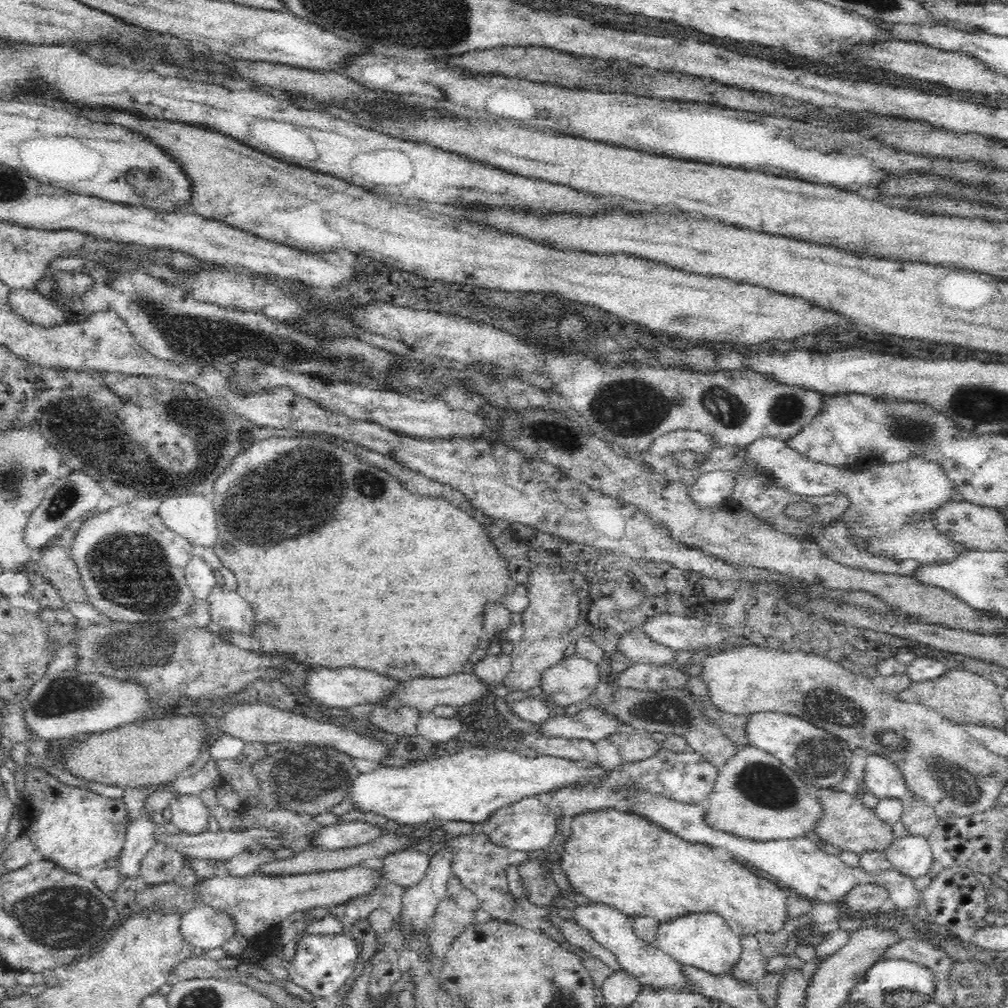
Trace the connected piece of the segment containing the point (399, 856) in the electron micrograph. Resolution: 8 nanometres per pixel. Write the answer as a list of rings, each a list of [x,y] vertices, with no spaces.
[[[425,849],[418,851],[400,851],[382,861],[382,875],[386,881],[402,887],[420,884],[426,878],[431,864]]]

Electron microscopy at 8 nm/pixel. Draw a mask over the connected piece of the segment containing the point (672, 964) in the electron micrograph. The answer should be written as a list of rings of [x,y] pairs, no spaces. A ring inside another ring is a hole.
[[[603,903],[577,906],[573,910],[573,919],[579,926],[587,928],[592,936],[617,956],[624,971],[633,975],[641,986],[654,989],[670,989],[687,994],[698,994],[698,986],[690,977],[686,977],[685,965],[672,956],[668,956],[658,947],[640,939],[634,932],[631,919],[622,912]]]

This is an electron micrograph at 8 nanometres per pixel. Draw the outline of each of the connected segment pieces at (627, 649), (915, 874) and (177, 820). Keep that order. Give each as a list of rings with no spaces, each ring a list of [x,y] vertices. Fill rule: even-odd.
[[[628,630],[620,639],[619,651],[634,663],[672,664],[676,660],[676,649],[652,640],[644,630]]]
[[[910,835],[896,839],[883,852],[892,868],[912,880],[928,874],[934,864],[934,853],[924,836]]]
[[[180,795],[174,797],[167,811],[169,821],[179,828],[180,832],[190,835],[208,830],[209,808],[199,795]]]

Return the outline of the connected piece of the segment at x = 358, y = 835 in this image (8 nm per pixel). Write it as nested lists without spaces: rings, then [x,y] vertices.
[[[365,821],[338,822],[322,827],[315,843],[316,849],[340,849],[362,845],[382,835],[382,825]]]

